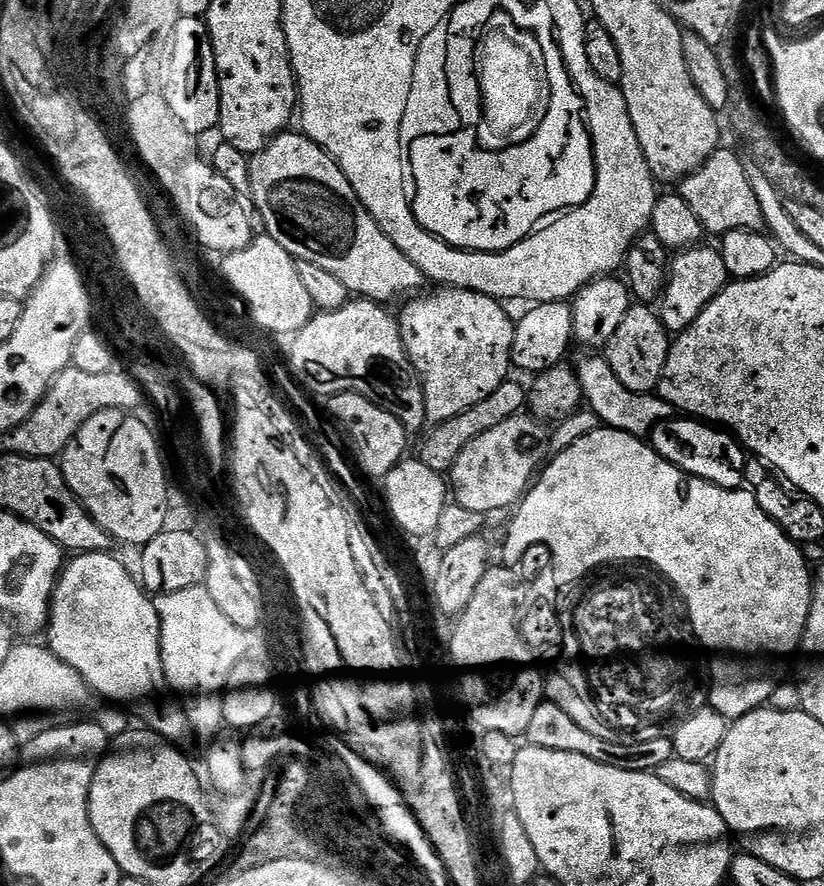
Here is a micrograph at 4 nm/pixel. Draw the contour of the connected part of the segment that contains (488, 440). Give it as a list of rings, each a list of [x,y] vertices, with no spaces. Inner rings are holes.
[[[512,416],[493,430],[480,435],[456,459],[450,473],[453,501],[474,512],[491,514],[513,507],[524,495],[539,469],[539,462],[548,446],[545,425],[535,417]],[[533,474],[533,476],[532,476]],[[532,476],[532,477],[531,477]],[[452,479],[452,480],[451,480]]]

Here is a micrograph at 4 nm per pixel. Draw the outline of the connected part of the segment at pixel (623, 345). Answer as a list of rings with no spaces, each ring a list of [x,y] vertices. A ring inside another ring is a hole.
[[[633,306],[628,309],[626,318],[622,318],[618,330],[614,330],[606,357],[624,386],[636,392],[655,393],[660,387],[660,379],[668,361],[669,347],[670,333],[664,329],[659,315],[651,307]]]

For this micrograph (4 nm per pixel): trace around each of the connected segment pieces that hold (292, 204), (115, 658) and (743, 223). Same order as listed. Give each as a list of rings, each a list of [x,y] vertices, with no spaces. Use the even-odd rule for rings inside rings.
[[[292,131],[281,132],[248,161],[251,203],[256,204],[255,215],[258,220],[260,215],[266,235],[274,238],[274,242],[278,242],[278,246],[282,246],[282,250],[289,252],[296,260],[314,262],[314,266],[322,266],[322,270],[334,274],[334,278],[342,281],[342,286],[346,286],[353,297],[388,302],[384,300],[419,293],[423,289],[420,287],[426,284],[424,272],[418,270],[418,266],[414,266],[410,258],[406,258],[394,242],[390,242],[390,238],[386,238],[378,222],[374,222],[362,206],[358,194],[354,194],[354,186],[350,186],[346,174],[342,174],[331,154],[318,147],[310,137]]]
[[[82,552],[73,555],[71,559],[65,563],[60,570],[60,575],[56,577],[56,587],[52,589],[52,600],[48,609],[48,626],[46,629],[46,646],[58,658],[62,658],[62,662],[69,664],[72,669],[88,683],[89,689],[93,693],[96,692],[101,696],[101,701],[107,702],[112,706],[119,706],[121,709],[127,710],[133,717],[137,716],[141,720],[143,727],[147,731],[157,735],[165,742],[171,742],[173,745],[183,745],[183,740],[187,736],[193,735],[192,727],[188,721],[188,716],[184,713],[183,707],[178,703],[177,697],[173,695],[168,686],[168,679],[164,673],[162,666],[162,650],[160,649],[160,619],[158,618],[158,610],[156,609],[155,599],[149,593],[145,592],[139,579],[135,575],[128,573],[128,568],[122,561],[112,552]]]
[[[721,146],[701,168],[694,169],[679,181],[678,194],[686,206],[694,210],[709,237],[723,238],[734,230],[758,232],[765,227],[762,206],[758,206],[758,197],[754,194],[754,186],[750,186],[750,178],[746,178],[744,166],[745,161],[740,160],[738,153]]]

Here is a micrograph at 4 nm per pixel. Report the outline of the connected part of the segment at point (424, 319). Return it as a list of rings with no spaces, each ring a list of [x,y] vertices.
[[[440,286],[435,290],[437,292],[432,292],[429,296],[420,294],[409,299],[409,304],[398,312],[400,337],[412,369],[424,387],[426,421],[432,426],[470,410],[470,406],[478,406],[482,398],[490,398],[490,394],[494,394],[494,390],[498,390],[498,386],[509,379],[508,368],[513,367],[514,342],[514,320],[513,317],[508,317],[508,312],[504,309],[507,307],[501,301],[481,292],[471,292],[469,288]]]

